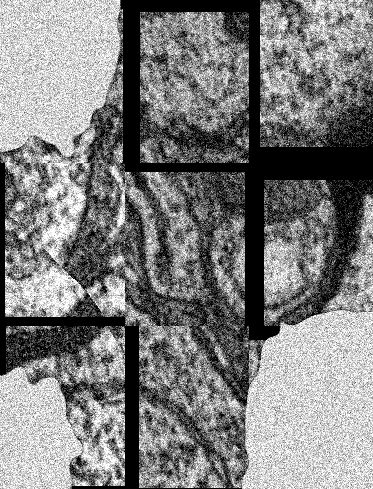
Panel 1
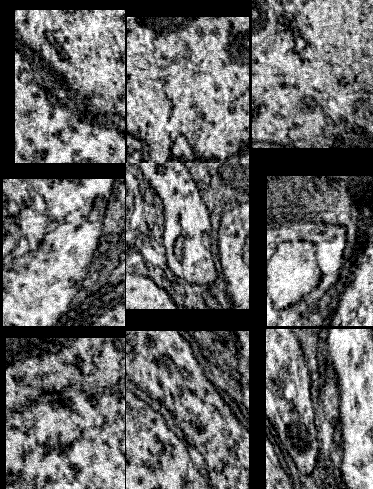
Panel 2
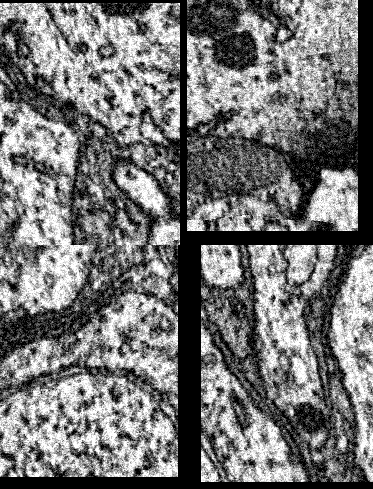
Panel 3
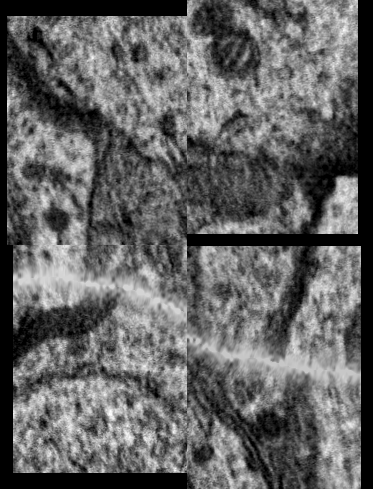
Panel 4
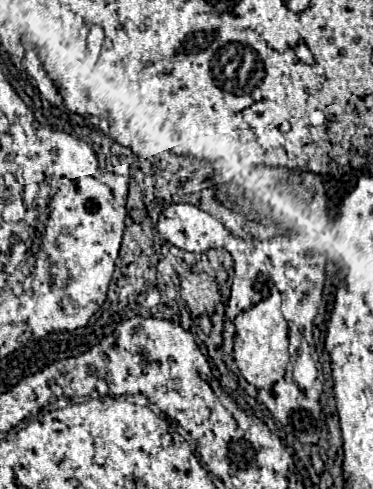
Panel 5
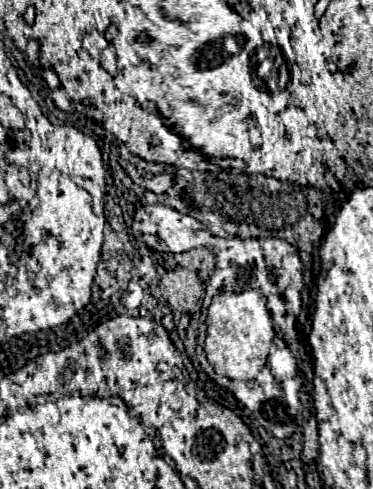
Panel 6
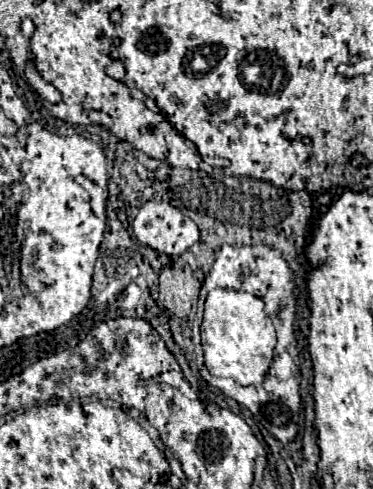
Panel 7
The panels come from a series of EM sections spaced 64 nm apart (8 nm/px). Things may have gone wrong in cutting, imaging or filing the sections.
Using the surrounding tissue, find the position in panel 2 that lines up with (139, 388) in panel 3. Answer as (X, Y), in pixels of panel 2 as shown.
(143, 409)

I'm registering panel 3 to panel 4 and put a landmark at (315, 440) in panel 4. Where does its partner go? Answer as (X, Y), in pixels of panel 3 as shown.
(351, 433)

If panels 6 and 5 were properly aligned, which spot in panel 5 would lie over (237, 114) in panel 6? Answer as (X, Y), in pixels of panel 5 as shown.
(200, 115)

